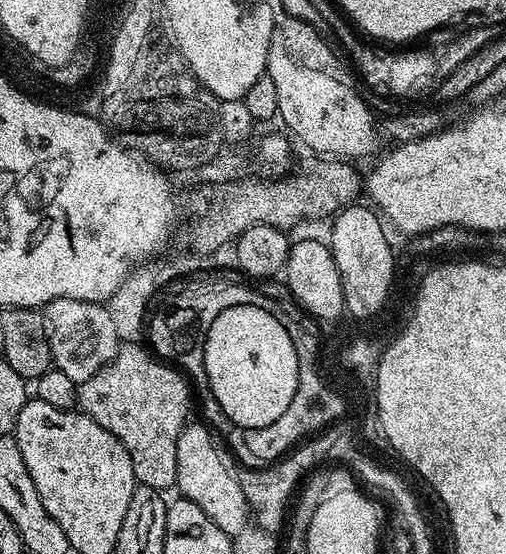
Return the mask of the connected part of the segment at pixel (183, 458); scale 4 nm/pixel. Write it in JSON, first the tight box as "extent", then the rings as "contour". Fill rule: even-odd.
{"extent":[175,420,251,538],"contour":[[[196,420],[192,421],[185,426],[176,442],[177,484],[175,488],[182,497],[203,508],[203,512],[223,530],[225,535],[235,538],[249,523],[251,511],[234,471],[231,472],[215,444],[210,427],[205,426],[197,423]]]}

